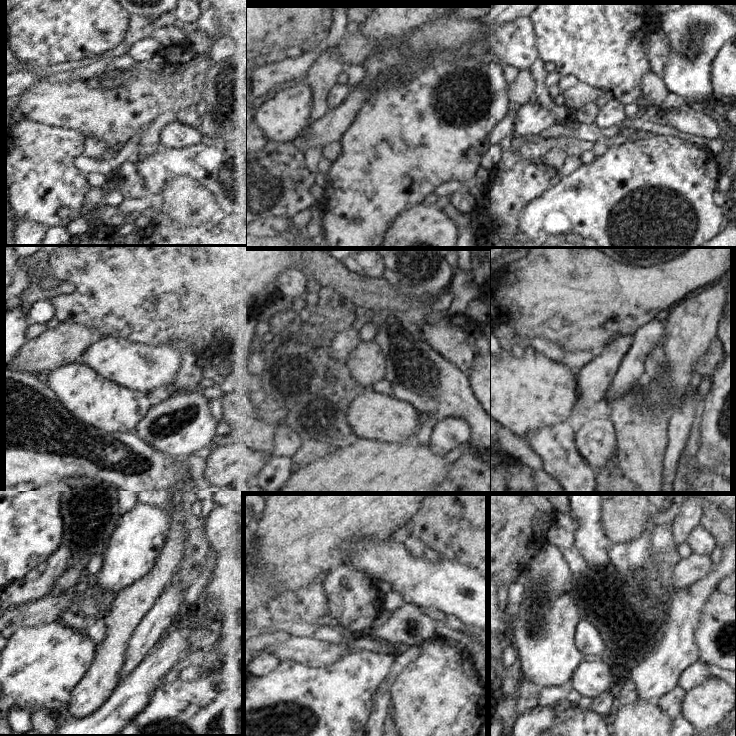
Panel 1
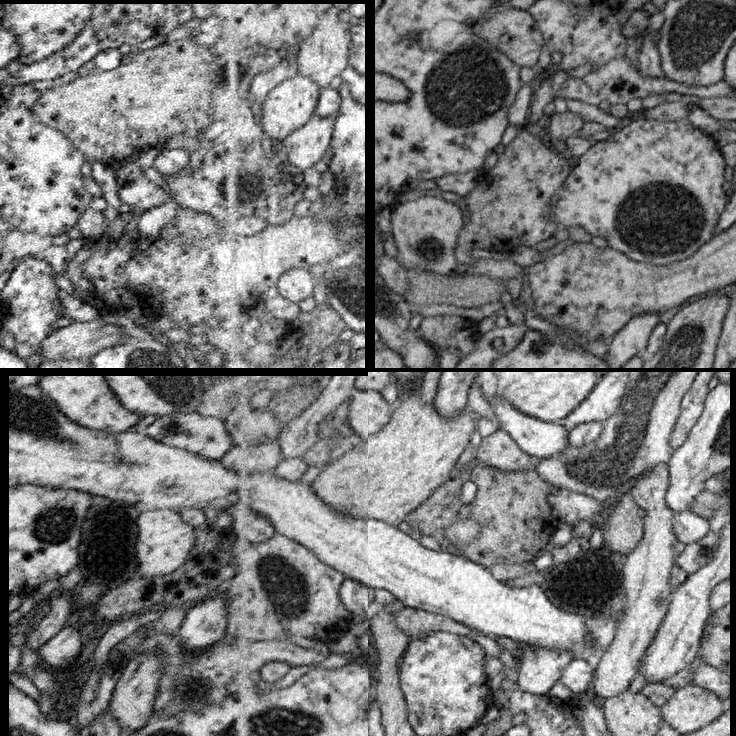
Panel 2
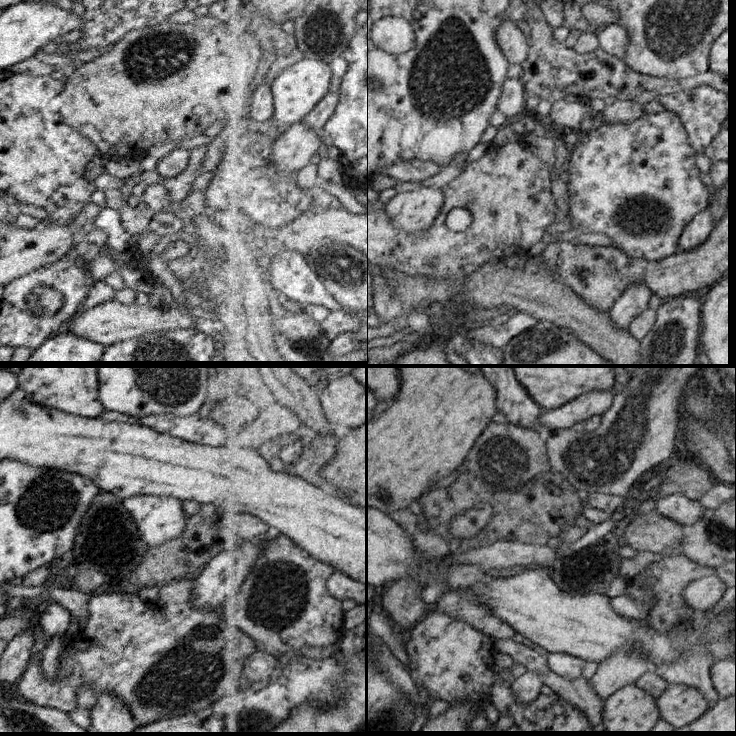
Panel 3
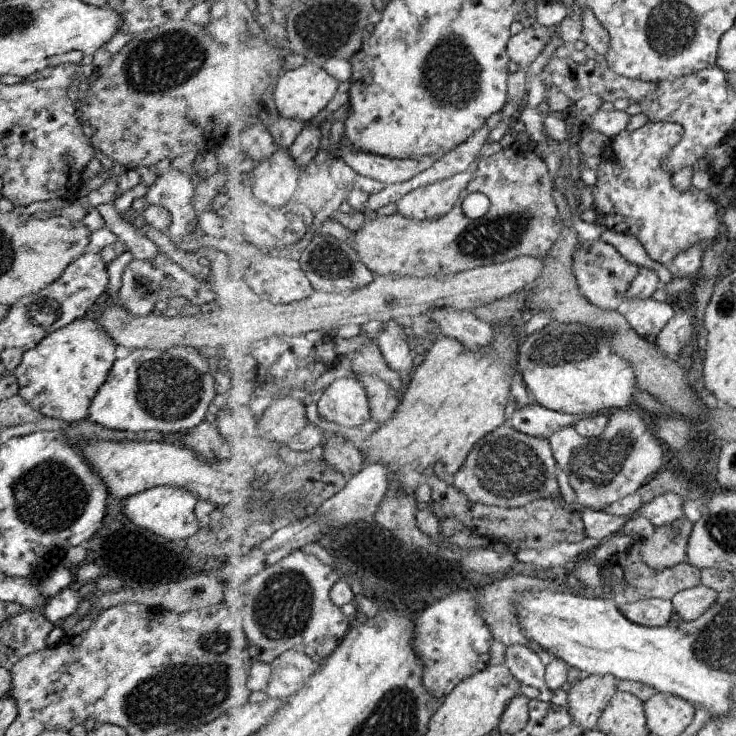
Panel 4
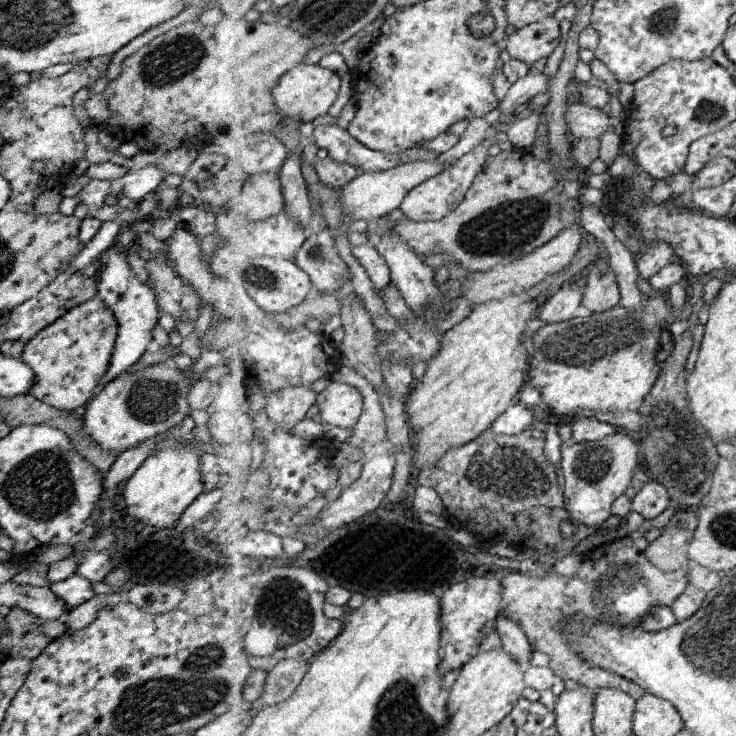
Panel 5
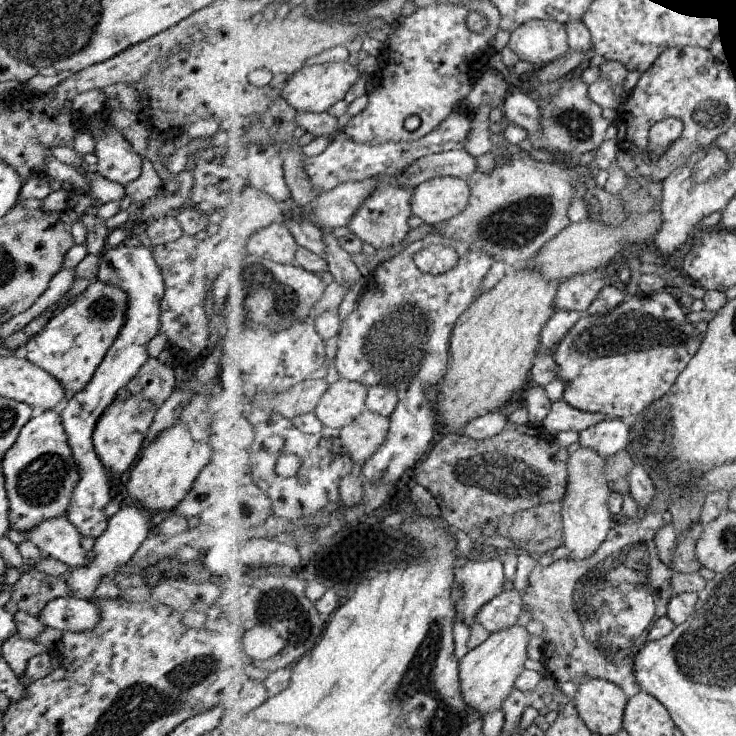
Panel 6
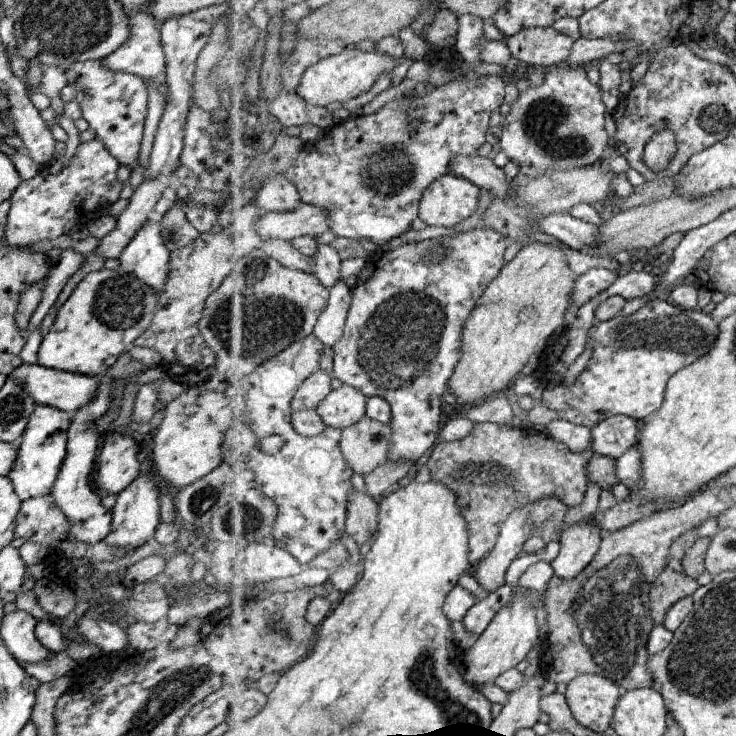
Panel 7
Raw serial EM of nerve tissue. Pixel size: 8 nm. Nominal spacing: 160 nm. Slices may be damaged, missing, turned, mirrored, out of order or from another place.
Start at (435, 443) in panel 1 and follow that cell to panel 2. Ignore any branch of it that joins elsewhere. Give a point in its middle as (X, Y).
(453, 398)

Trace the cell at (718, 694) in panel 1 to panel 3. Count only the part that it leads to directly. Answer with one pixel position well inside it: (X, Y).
(680, 705)

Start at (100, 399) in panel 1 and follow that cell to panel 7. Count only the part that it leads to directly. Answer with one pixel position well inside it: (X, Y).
(109, 309)

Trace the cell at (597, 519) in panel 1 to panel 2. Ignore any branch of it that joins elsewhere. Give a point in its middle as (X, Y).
(543, 440)

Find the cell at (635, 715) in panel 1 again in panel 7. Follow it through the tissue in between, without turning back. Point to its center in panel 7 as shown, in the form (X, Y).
(594, 699)

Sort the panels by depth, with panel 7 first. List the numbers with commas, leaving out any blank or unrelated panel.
7, 6, 5, 4, 3, 2, 1

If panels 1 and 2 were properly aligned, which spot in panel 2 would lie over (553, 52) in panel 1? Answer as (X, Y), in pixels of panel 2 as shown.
(560, 46)

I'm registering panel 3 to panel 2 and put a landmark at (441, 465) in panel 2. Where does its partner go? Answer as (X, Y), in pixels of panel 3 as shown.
(447, 457)

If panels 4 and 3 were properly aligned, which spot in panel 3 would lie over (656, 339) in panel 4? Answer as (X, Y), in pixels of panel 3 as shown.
(647, 335)

